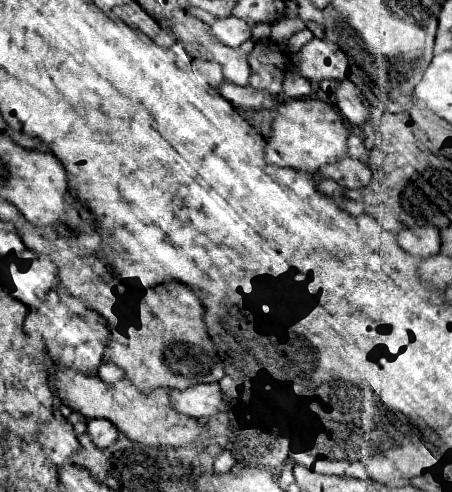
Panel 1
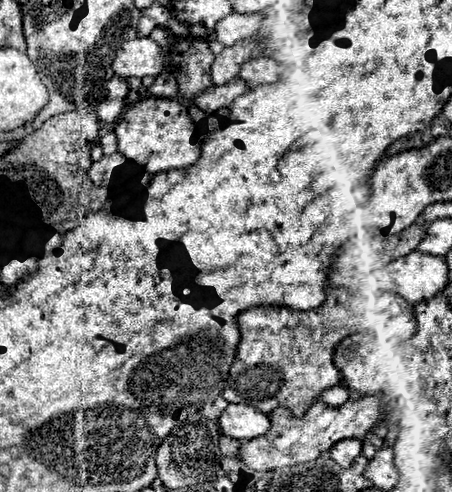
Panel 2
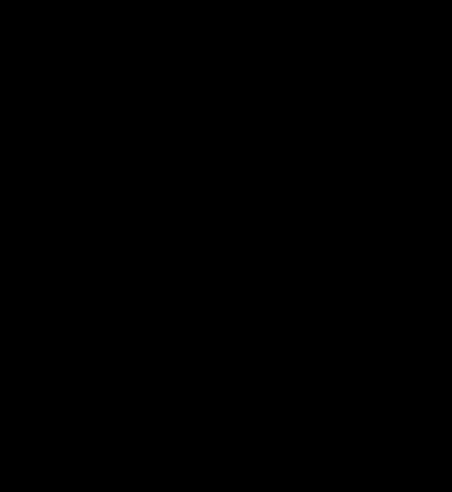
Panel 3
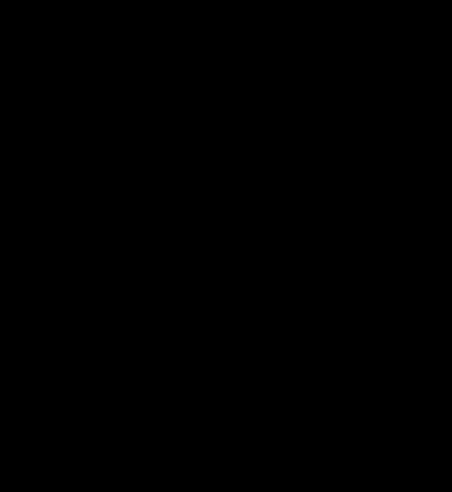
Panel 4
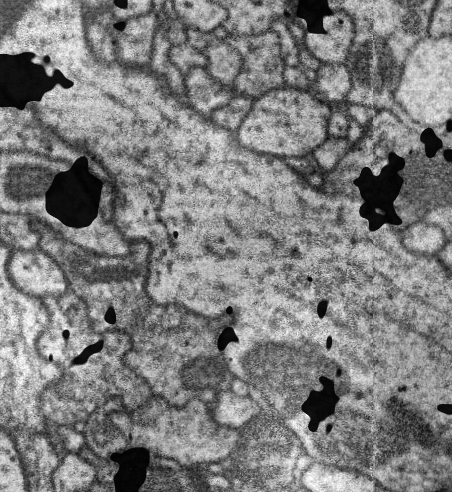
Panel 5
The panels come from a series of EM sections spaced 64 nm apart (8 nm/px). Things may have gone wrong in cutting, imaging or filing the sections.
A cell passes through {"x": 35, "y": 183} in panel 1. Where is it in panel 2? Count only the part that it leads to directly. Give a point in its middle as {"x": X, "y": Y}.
{"x": 404, "y": 184}

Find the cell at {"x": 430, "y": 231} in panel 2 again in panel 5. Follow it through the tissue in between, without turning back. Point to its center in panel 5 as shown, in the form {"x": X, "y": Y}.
{"x": 14, "y": 232}

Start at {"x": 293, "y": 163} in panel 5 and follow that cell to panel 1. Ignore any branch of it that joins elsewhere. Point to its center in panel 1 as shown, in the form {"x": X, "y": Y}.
{"x": 330, "y": 187}

